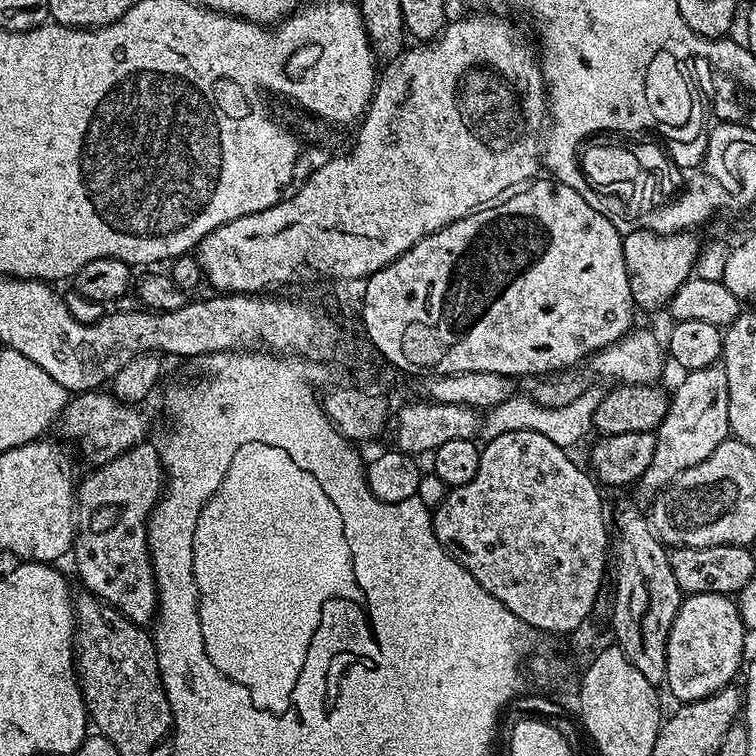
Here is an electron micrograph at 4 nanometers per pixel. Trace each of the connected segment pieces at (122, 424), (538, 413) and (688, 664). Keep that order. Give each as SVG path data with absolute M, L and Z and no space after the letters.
M104 390L81 392L69 399L59 415L59 435L65 441L77 440L80 443L81 454L92 463L92 466L107 464L136 444L145 443L147 436L144 435L148 432L148 420L138 409L139 407L126 404Z
M588 386L585 387L580 396L566 402L561 408L555 408L554 406L542 406L531 400L526 394L517 394L483 413L479 435L484 436L485 441L490 441L498 438L498 434L506 434L514 430L534 430L534 434L542 434L546 438L550 438L550 442L554 442L559 448L572 450L572 447L587 432L591 433L593 431L592 418L594 410L598 408L601 395L601 389L598 390Z
M688 594L680 601L680 609L670 626L666 646L666 688L672 691L676 702L706 699L733 683L736 671L745 663L744 635L746 629L740 620L738 604L731 595Z

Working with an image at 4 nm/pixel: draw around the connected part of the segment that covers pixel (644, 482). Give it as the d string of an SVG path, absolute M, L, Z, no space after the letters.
M719 363L706 366L702 370L694 370L683 377L685 380L671 393L668 401L668 413L662 418L660 427L656 429L656 445L654 456L650 458L650 466L640 476L638 488L648 495L655 497L673 480L678 478L690 466L698 466L710 454L714 454L723 440L729 439L728 387L726 386L726 370Z

